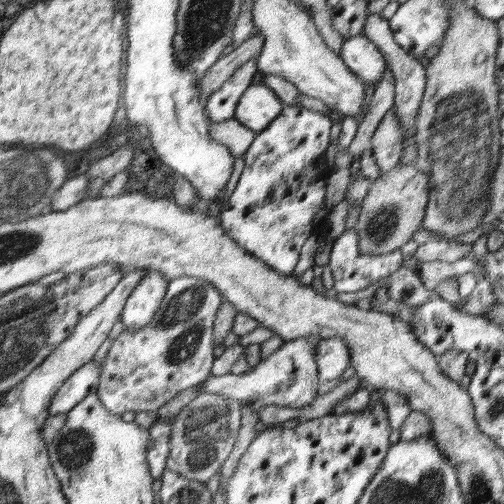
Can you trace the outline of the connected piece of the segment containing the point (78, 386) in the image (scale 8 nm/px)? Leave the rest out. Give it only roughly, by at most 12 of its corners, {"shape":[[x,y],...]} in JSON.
{"shape":[[86,364],[64,384],[51,416],[74,410],[101,384],[101,364]]}

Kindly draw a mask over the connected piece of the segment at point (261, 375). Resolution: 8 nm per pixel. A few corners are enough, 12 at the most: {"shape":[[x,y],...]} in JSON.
{"shape":[[284,340],[244,374],[202,392],[304,408],[317,396],[317,344]]}

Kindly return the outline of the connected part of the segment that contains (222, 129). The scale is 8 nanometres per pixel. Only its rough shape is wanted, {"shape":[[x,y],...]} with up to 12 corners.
{"shape":[[237,119],[211,124],[212,139],[235,159],[251,149],[258,134]]}

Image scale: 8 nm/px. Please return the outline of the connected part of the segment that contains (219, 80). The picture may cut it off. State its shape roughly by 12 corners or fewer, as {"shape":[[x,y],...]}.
{"shape":[[264,35],[230,50],[200,80],[200,96],[210,98],[253,56]]}

